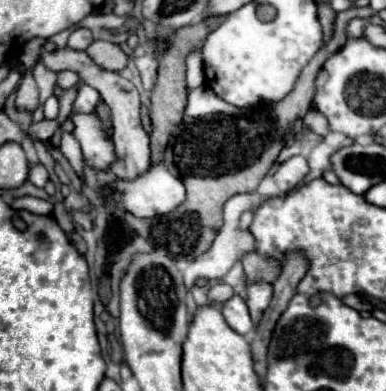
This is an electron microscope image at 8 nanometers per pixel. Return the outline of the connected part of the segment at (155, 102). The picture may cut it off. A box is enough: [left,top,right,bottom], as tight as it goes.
[150,21,210,161]

